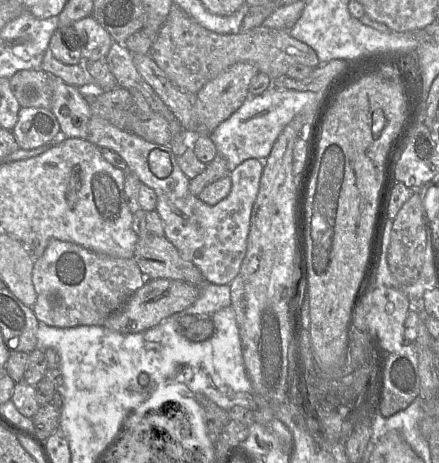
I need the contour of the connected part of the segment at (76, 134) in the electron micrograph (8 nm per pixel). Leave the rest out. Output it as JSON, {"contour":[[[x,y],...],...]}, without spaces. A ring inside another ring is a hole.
{"contour":[[[49,74],[52,91],[51,111],[56,116],[60,129],[67,138],[80,138],[99,148],[110,149],[119,154],[127,164],[127,171],[135,174],[141,183],[153,189],[157,196],[156,211],[160,215],[165,237],[177,248],[180,255],[192,262],[202,273],[206,282],[216,285],[230,285],[238,275],[247,251],[247,238],[250,231],[251,212],[258,195],[263,161],[247,159],[230,172],[231,191],[215,205],[208,205],[189,192],[190,179],[182,172],[170,146],[148,142],[129,131],[123,131],[107,120],[96,115],[78,88],[67,84],[61,78]]]}

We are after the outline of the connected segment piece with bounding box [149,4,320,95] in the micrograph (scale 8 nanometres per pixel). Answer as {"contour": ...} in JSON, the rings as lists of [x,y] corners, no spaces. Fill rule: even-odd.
{"contour":[[[174,4],[152,43],[149,55],[176,87],[190,95],[196,95],[205,84],[239,62],[252,63],[271,80],[286,75],[294,64],[311,68],[320,64],[316,52],[293,38],[288,31],[259,26],[238,34],[218,34],[197,23]]]}

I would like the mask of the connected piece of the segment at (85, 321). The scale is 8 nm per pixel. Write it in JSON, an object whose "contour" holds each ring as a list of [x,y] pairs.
{"contour":[[[52,239],[49,241],[43,255],[34,260],[32,271],[32,282],[37,295],[36,302],[32,306],[32,310],[39,322],[43,322],[48,326],[58,328],[69,328],[83,325],[102,325],[107,317],[117,309],[119,309],[138,289],[146,282],[146,277],[142,274],[134,259],[115,258],[108,255],[98,254],[88,250],[78,244],[72,242]]]}

